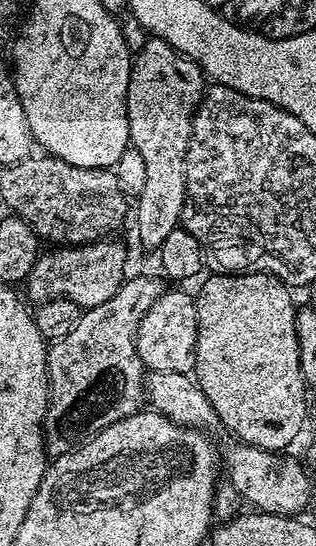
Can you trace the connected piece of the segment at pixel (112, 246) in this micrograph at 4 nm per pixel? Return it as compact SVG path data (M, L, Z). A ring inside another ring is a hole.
M106 237L98 239L93 243L72 244L53 247L51 251L42 252L32 266L28 277L23 281L24 294L34 302L32 304L40 305L51 298L66 298L71 300L77 306L88 309L110 300L115 295L119 287L124 283L126 272L127 250L126 246L121 242Z

